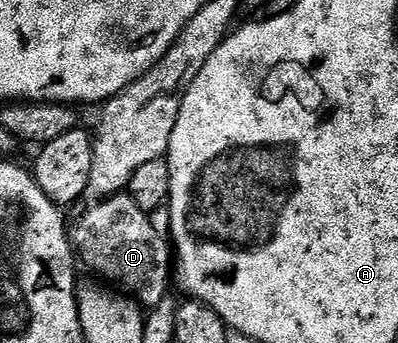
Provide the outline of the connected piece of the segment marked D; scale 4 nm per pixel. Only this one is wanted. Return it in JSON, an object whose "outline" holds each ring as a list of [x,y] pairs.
{"outline":[[[129,194],[109,196],[106,200],[91,203],[89,207],[83,214],[78,229],[73,229],[72,232],[77,259],[81,263],[83,260],[98,275],[95,277],[101,278],[107,285],[133,296],[143,309],[154,309],[172,288],[172,248],[167,237],[158,233],[157,226],[150,221],[153,220],[151,213],[140,210],[140,206],[136,206]]]}

